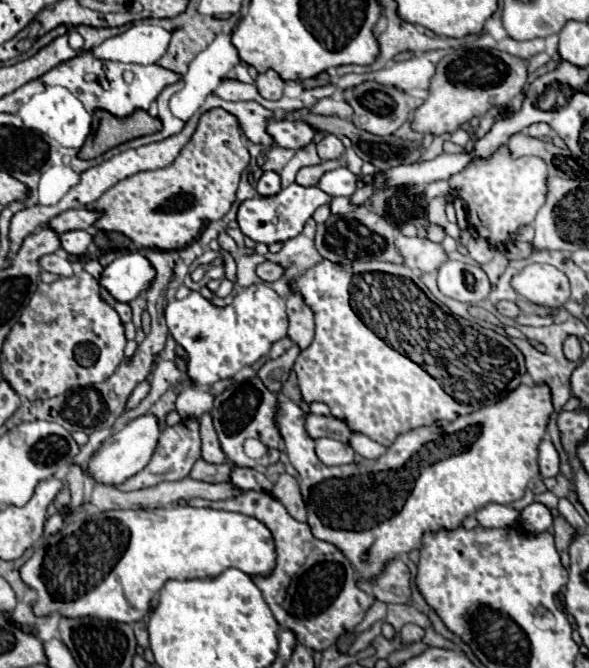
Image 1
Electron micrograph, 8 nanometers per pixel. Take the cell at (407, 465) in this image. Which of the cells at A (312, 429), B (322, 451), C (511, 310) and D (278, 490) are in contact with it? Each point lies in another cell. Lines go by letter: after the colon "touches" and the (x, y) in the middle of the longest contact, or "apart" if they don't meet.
A: touches (305, 429)
B: touches (328, 464)
C: apart
D: touches (299, 485)

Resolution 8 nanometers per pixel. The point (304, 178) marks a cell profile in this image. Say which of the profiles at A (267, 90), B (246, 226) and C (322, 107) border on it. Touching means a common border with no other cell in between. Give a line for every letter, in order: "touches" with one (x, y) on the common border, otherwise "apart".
A: apart
B: touches (303, 185)
C: apart

